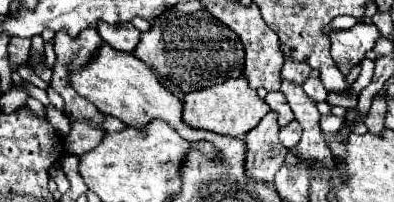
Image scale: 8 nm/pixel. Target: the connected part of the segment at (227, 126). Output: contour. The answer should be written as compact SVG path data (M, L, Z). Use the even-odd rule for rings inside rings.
M245 78L227 80L223 84L217 84L213 88L189 92L185 96L185 108L183 108L183 120L193 128L211 130L223 136L243 138L249 130L253 130L261 118L269 112L269 106L265 100L257 96L257 90L249 88Z

